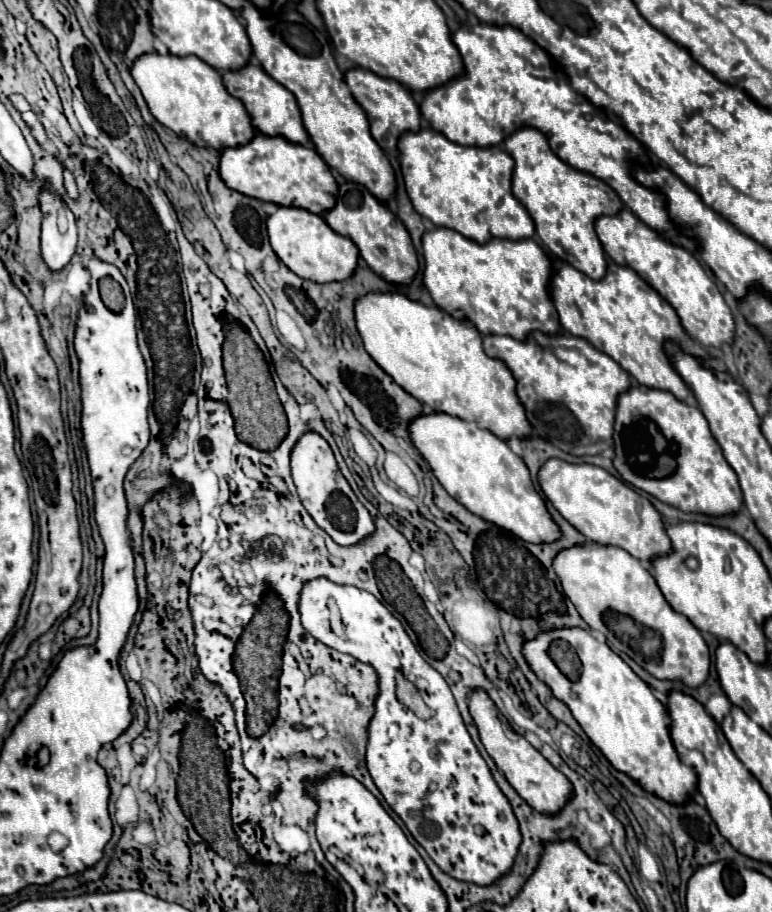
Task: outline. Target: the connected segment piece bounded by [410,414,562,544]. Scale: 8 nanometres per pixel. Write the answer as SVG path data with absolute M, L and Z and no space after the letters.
M448 414L416 418L410 424L410 436L414 446L430 464L438 482L466 510L524 542L542 544L562 538L562 532L552 520L546 502L530 480L524 460L516 456L504 440Z

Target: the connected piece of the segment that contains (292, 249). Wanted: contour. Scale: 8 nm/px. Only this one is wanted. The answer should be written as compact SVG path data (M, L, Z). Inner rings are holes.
M280 206L272 216L268 216L266 228L270 244L278 258L304 280L312 280L316 284L340 282L350 278L358 268L360 252L354 246L354 242L350 238L336 234L318 214L312 214L304 208Z

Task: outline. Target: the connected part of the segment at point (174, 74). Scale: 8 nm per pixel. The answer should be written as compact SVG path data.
M144 54L134 62L130 72L154 118L180 138L202 148L224 150L242 146L256 136L250 114L246 114L246 108L238 98L228 94L222 74L198 56L180 58L174 54Z

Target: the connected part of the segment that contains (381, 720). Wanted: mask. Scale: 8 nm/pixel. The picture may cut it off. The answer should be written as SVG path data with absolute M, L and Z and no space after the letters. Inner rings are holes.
M316 578L304 584L300 596L300 614L304 628L316 640L338 652L346 652L360 662L370 664L378 672L380 696L376 700L376 712L368 728L370 736L368 736L366 764L384 800L402 818L402 822L408 826L416 842L428 852L428 856L438 864L440 870L454 876L456 880L472 882L478 886L490 886L494 880L502 878L502 874L508 874L518 854L518 846L522 842L522 834L514 810L508 798L502 794L502 790L498 790L498 784L486 760L480 756L478 748L474 746L446 680L422 658L422 654L410 640L408 632L404 630L402 622L370 592L360 590L356 586L338 586L326 578ZM396 672L402 672L402 676L416 686L424 704L432 708L430 716L426 718L418 716L416 712L412 712L410 708L406 708L396 700L394 696ZM500 812L506 816L504 822L498 820Z

